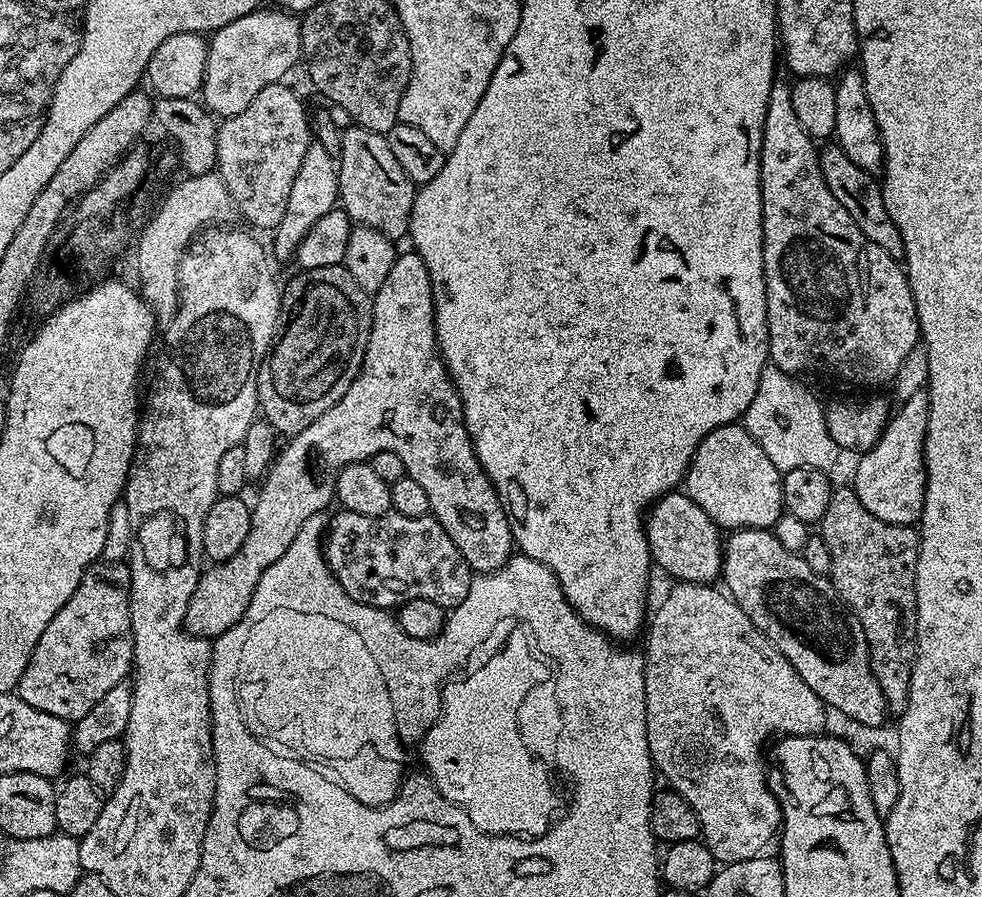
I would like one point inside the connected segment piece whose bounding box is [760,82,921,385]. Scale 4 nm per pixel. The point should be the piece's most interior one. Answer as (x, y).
(834, 301)

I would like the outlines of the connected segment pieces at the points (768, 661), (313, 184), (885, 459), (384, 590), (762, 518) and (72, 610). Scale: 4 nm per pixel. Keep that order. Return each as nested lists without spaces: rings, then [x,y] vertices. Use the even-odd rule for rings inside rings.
[[[676,582],[673,588],[664,596],[664,601],[656,608],[656,613],[651,613],[646,624],[646,636],[648,632],[648,645],[642,648],[644,655],[644,681],[646,682],[646,738],[650,746],[652,762],[657,773],[660,772],[668,779],[667,787],[686,798],[698,814],[700,823],[700,836],[705,846],[714,854],[714,858],[721,865],[734,862],[746,862],[750,858],[761,855],[768,843],[773,843],[780,827],[780,803],[776,801],[769,781],[766,779],[766,745],[773,738],[785,736],[814,736],[825,731],[824,723],[830,717],[829,709],[820,701],[818,694],[802,682],[798,670],[790,666],[790,662],[780,651],[772,645],[766,637],[746,618],[744,611],[738,607],[727,591],[721,590],[712,584],[685,584]]]
[[[318,143],[308,145],[306,154],[302,157],[302,166],[298,166],[298,174],[290,185],[290,199],[286,202],[286,214],[282,214],[282,222],[274,229],[276,236],[272,240],[271,251],[280,256],[295,257],[299,244],[306,234],[323,215],[330,214],[332,208],[337,207],[340,198],[340,169],[337,157],[330,154],[330,150]]]
[[[927,391],[914,394],[899,401],[900,409],[893,411],[888,425],[880,435],[879,442],[863,453],[856,464],[856,477],[850,480],[851,487],[858,494],[858,502],[891,524],[915,525],[924,509],[926,494],[926,470],[924,469],[924,439],[928,421]]]
[[[343,510],[337,513],[326,528],[324,558],[350,598],[389,610],[414,598],[426,598],[451,610],[470,594],[473,570],[435,516],[406,518],[393,511],[387,516],[363,516]]]
[[[737,422],[718,426],[694,450],[694,458],[688,463],[688,472],[682,481],[683,491],[712,521],[724,530],[739,530],[741,528],[763,528],[770,530],[778,522],[778,518],[785,515],[784,499],[782,498],[782,482],[784,477],[770,462],[766,450],[758,446],[756,439],[744,429],[743,423]]]
[[[97,562],[89,567],[78,590],[70,594],[70,602],[42,630],[20,679],[18,695],[34,710],[75,722],[112,687],[125,683],[124,675],[134,668],[131,590],[132,573],[127,563]]]

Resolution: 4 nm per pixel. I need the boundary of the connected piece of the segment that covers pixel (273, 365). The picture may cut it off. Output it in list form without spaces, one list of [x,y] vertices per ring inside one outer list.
[[[343,263],[297,273],[288,285],[283,285],[280,297],[282,327],[258,374],[259,411],[277,433],[284,435],[285,432],[288,438],[306,430],[310,422],[318,422],[318,418],[322,418],[322,414],[326,414],[326,410],[330,410],[330,406],[337,404],[342,394],[350,390],[360,372],[372,325],[372,296],[350,278],[350,270],[346,270]]]

